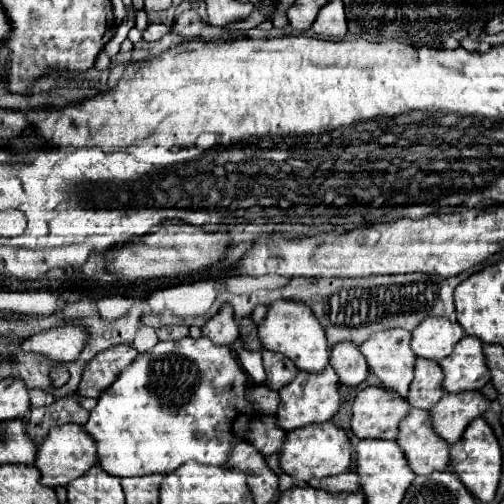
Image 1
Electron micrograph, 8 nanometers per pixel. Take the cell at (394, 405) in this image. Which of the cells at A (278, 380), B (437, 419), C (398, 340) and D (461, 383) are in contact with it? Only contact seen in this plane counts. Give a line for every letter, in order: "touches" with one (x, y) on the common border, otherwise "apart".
A: apart
B: apart
C: touches (392, 390)
D: apart

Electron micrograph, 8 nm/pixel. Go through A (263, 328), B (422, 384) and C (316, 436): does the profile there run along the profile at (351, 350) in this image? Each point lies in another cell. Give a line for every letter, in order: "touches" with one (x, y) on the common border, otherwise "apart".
A: touches (329, 356)
B: apart
C: apart

